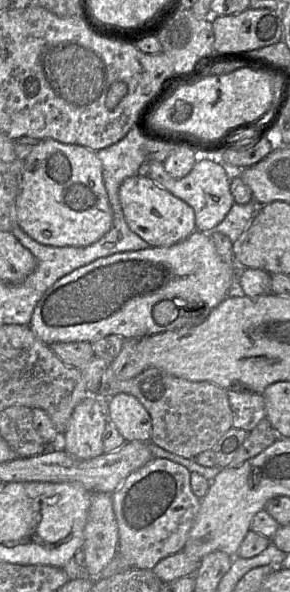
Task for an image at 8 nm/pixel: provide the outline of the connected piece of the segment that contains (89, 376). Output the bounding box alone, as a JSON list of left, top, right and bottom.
[77,356,233,459]

